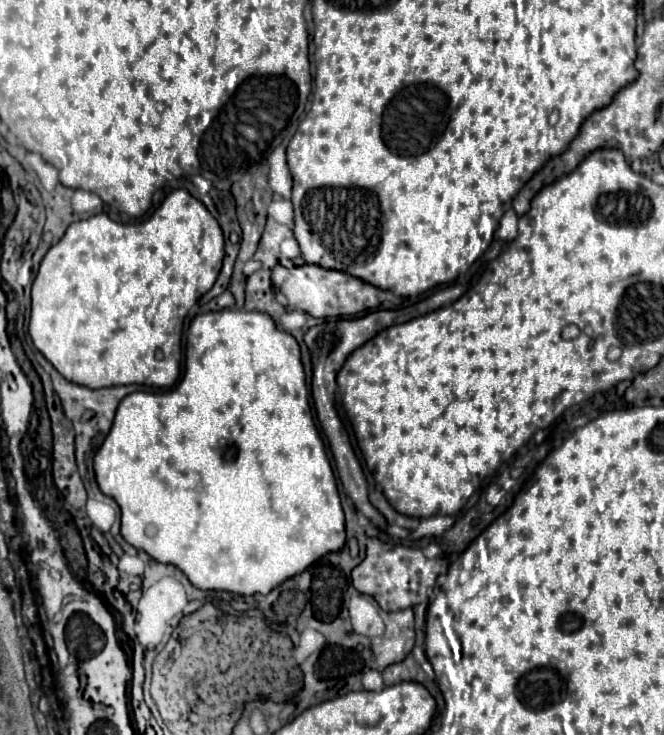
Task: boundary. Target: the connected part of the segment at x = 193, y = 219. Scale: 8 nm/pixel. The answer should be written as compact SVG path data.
M173 190L163 204L153 212L153 216L139 224L117 224L107 214L95 214L87 220L73 222L65 236L59 240L59 244L51 246L49 252L43 258L43 264L39 266L39 272L33 282L31 290L31 322L29 322L29 336L35 344L35 348L61 372L69 382L85 384L85 388L107 388L117 384L145 384L153 388L171 388L179 378L179 364L181 364L181 332L183 322L189 310L195 306L195 302L213 288L221 262L223 262L223 232L219 222L209 214L209 210L193 198L187 190Z

